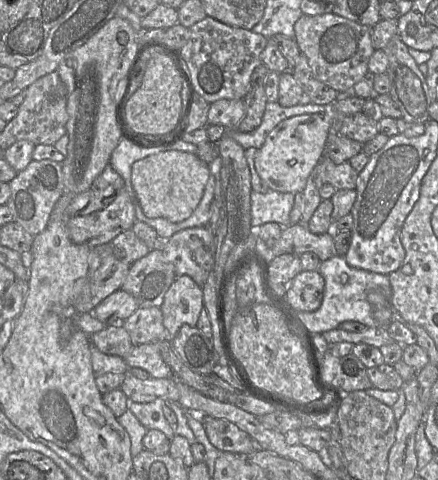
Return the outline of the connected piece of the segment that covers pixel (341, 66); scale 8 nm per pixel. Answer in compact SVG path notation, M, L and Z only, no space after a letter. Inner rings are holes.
M329 12L321 15L303 14L296 21L294 31L294 39L301 54L308 60L312 77L339 94L352 94L353 86L369 71L368 62L375 51L372 44L372 27Z

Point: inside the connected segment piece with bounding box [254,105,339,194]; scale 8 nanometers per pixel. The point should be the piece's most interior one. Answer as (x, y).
(292, 149)

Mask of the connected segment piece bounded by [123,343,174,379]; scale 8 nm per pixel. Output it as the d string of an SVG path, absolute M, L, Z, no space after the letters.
M156 343L135 345L123 359L128 367L141 368L152 378L174 378L172 369L163 361Z

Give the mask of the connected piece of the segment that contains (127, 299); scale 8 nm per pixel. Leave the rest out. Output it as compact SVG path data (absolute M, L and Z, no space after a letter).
M119 289L101 301L92 311L94 317L99 321L111 325L113 320L126 320L138 308L139 304L136 299Z

